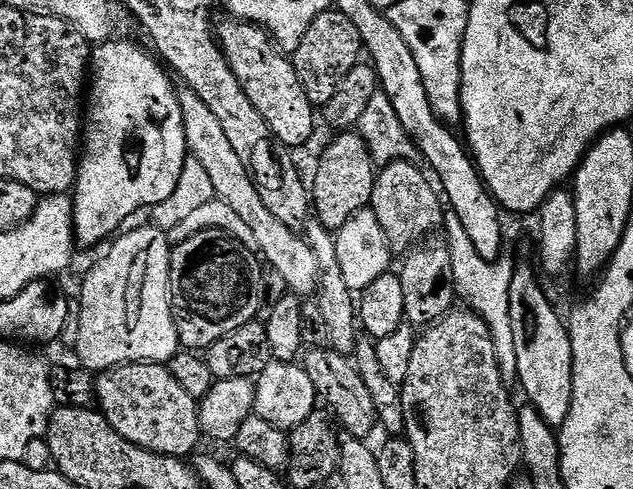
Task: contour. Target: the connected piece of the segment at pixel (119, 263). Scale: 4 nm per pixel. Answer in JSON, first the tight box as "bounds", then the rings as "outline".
{"bounds":[76,156,214,371],"outline":[[[187,156],[176,191],[152,209],[154,221],[162,228],[162,233],[158,229],[123,232],[110,254],[87,275],[82,285],[82,310],[76,313],[78,357],[84,368],[105,371],[131,363],[169,363],[180,352],[170,286],[172,246],[163,231],[176,227],[176,223],[184,223],[188,215],[213,200],[214,188],[208,171],[200,167],[195,157]]]}

